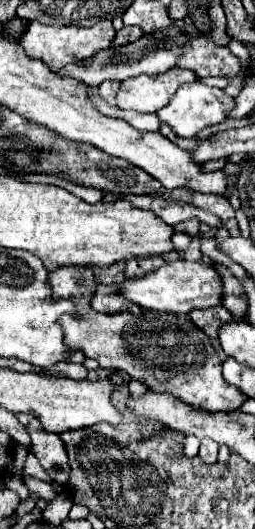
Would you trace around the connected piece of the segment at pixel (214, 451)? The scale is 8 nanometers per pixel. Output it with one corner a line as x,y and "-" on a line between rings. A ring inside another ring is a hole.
202,439
200,451
198,451
200,459
202,459
204,463
208,463
208,465
216,463
216,457
218,457
218,447
220,447
220,445
218,445
216,441
212,441
212,439

